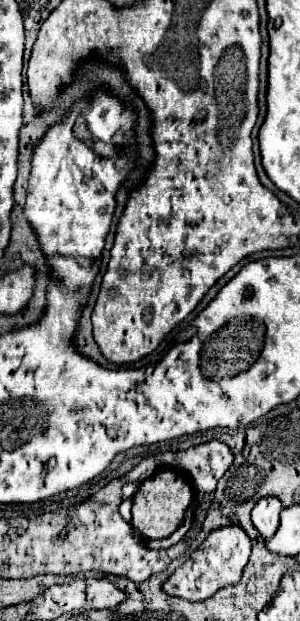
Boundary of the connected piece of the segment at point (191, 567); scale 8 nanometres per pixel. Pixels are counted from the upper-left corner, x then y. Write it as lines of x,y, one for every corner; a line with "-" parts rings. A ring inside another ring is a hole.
224,526
212,530
206,540
192,552
192,556
174,570
174,574
162,584
166,594
178,596
190,602
200,602
210,598
214,592
218,592
222,586
238,582
242,576
242,570
250,558
250,538
240,526

